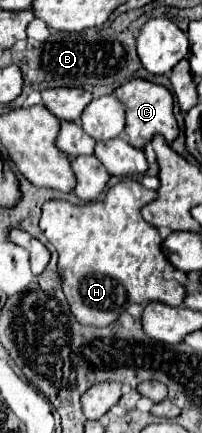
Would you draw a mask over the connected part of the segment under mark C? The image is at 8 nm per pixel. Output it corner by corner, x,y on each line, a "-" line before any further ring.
132,79
124,85
120,85
118,89
114,89
114,95
126,107
124,137
132,147
142,149
156,133
160,133
168,143
178,137
178,125
176,125
176,119
172,115
172,93
166,87
144,81
144,79

